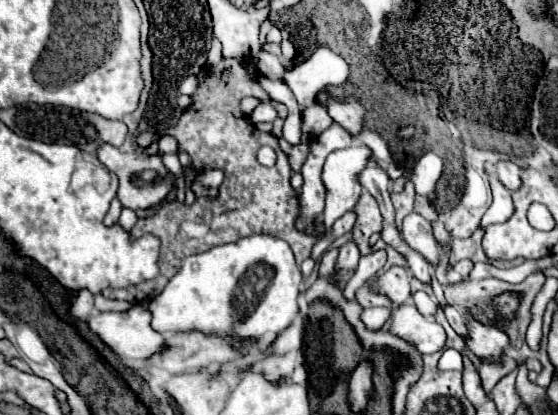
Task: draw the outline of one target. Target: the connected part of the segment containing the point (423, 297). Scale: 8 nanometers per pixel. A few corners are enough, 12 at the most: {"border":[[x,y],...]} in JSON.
{"border":[[425,291],[413,293],[419,313],[433,317],[439,309]]}

